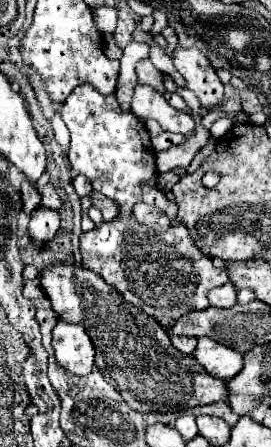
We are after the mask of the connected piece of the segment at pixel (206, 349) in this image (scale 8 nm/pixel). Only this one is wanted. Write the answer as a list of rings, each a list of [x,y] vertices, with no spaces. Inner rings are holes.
[[[198,337],[194,357],[212,377],[220,377],[224,381],[236,377],[236,373],[244,367],[242,353],[228,345],[220,345],[210,337]]]

